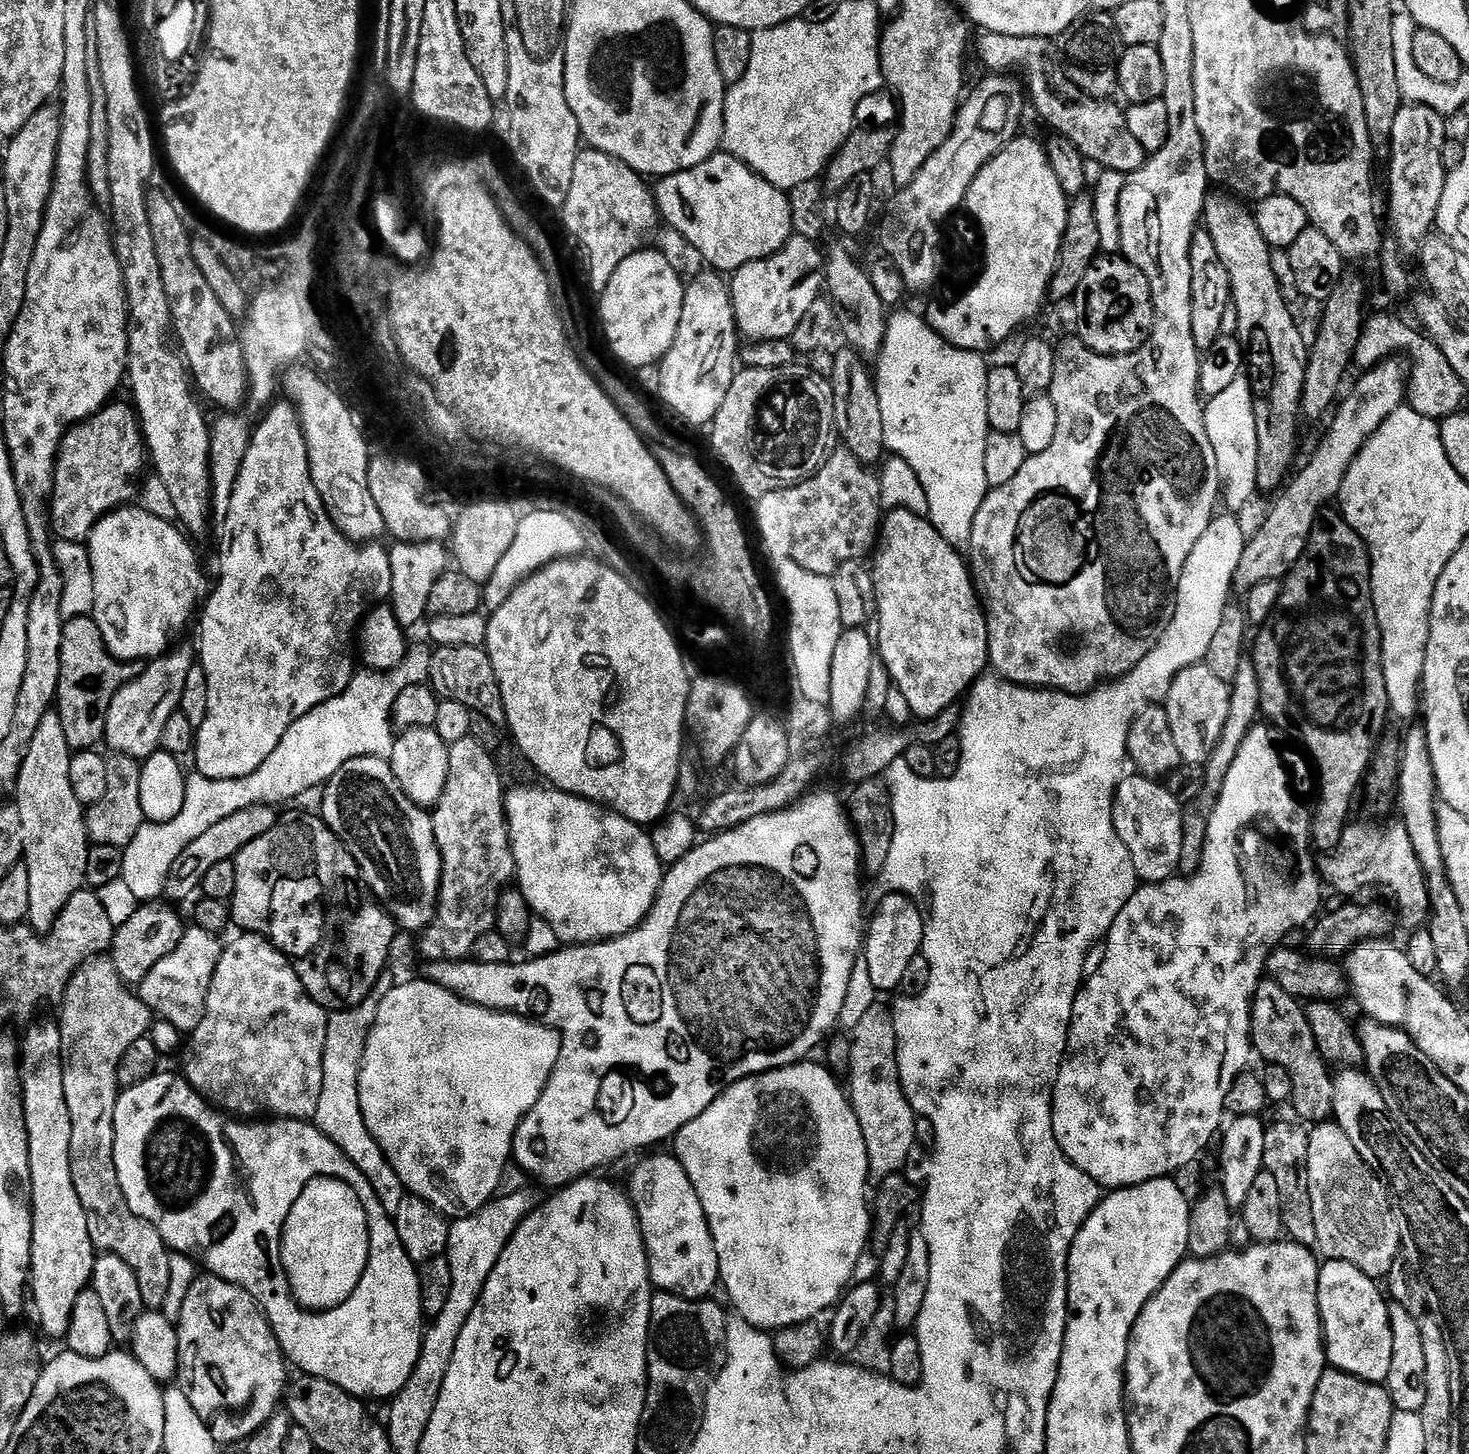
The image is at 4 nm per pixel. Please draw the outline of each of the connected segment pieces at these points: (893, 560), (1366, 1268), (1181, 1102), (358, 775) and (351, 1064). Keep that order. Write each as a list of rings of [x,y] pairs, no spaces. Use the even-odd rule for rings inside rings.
[[[894,509],[883,517],[878,547],[874,552],[876,564],[871,565],[876,616],[880,620],[880,629],[874,632],[874,640],[878,645],[879,659],[880,656],[884,659],[883,667],[891,677],[895,691],[900,691],[909,710],[920,720],[934,718],[942,714],[946,706],[957,703],[985,675],[990,664],[988,619],[984,617],[982,601],[976,595],[969,565],[960,555],[958,549],[950,546],[950,542],[946,542],[931,520],[925,517],[908,509]]]
[[[1320,1122],[1309,1131],[1308,1141],[1308,1189],[1310,1190],[1310,1206],[1312,1211],[1312,1232],[1315,1247],[1324,1260],[1341,1260],[1350,1262],[1350,1266],[1358,1266],[1362,1274],[1373,1278],[1387,1277],[1390,1266],[1394,1266],[1396,1256],[1402,1251],[1400,1232],[1402,1224],[1398,1219],[1397,1209],[1390,1199],[1389,1189],[1376,1172],[1362,1162],[1362,1154],[1354,1150],[1354,1142],[1346,1138],[1346,1134],[1335,1122]]]
[[[1253,726],[1246,734],[1246,738],[1242,742],[1242,750],[1238,750],[1238,758],[1234,758],[1234,766],[1230,766],[1230,774],[1226,774],[1226,782],[1222,782],[1222,794],[1218,798],[1218,802],[1214,806],[1214,814],[1210,814],[1210,830],[1206,830],[1206,846],[1202,850],[1202,862],[1198,866],[1198,870],[1189,876],[1177,874],[1170,880],[1163,880],[1160,884],[1144,884],[1137,887],[1136,893],[1130,898],[1130,902],[1126,902],[1126,906],[1122,906],[1122,914],[1118,914],[1118,918],[1114,918],[1114,926],[1108,931],[1106,943],[1103,945],[1104,957],[1100,960],[1100,965],[1096,968],[1096,973],[1089,975],[1085,979],[1080,992],[1076,996],[1074,1002],[1074,1010],[1072,1011],[1072,1021],[1068,1027],[1068,1048],[1064,1051],[1064,1061],[1060,1063],[1058,1070],[1058,1078],[1056,1079],[1056,1088],[1052,1091],[1052,1121],[1054,1122],[1054,1134],[1058,1146],[1066,1154],[1066,1158],[1074,1166],[1078,1166],[1078,1170],[1082,1170],[1090,1178],[1094,1178],[1094,1182],[1100,1185],[1104,1190],[1115,1190],[1118,1188],[1129,1188],[1135,1184],[1145,1184],[1151,1180],[1163,1180],[1165,1178],[1175,1177],[1175,1172],[1183,1170],[1187,1164],[1192,1164],[1204,1151],[1208,1148],[1208,1143],[1212,1139],[1217,1139],[1218,1133],[1221,1131],[1222,1123],[1220,1119],[1226,1116],[1225,1104],[1227,1102],[1228,1092],[1232,1086],[1239,1080],[1241,1073],[1249,1066],[1248,1059],[1253,1059],[1254,1049],[1252,1046],[1252,995],[1256,993],[1257,984],[1261,983],[1262,973],[1265,971],[1265,960],[1268,959],[1269,953],[1273,949],[1280,947],[1280,940],[1285,937],[1290,930],[1295,928],[1303,929],[1305,926],[1311,925],[1317,919],[1320,908],[1320,888],[1322,889],[1322,881],[1318,871],[1317,861],[1314,859],[1314,845],[1312,842],[1312,818],[1309,809],[1303,808],[1296,801],[1296,796],[1292,793],[1292,788],[1288,785],[1288,772],[1284,769],[1284,760],[1280,757],[1280,744],[1276,741],[1277,733],[1271,727],[1260,728],[1261,726]]]
[[[382,756],[354,758],[323,785],[322,819],[360,867],[367,891],[386,909],[401,929],[419,934],[436,919],[436,899],[440,893],[440,851],[434,838],[432,817],[403,792],[392,773],[389,761]]]
[[[370,995],[358,1006],[348,1008],[345,1012],[333,1012],[329,1015],[328,1035],[332,1038],[326,1042],[322,1062],[325,1091],[318,1098],[318,1110],[314,1123],[322,1134],[326,1134],[326,1138],[330,1138],[330,1142],[334,1142],[334,1146],[344,1151],[348,1161],[367,1178],[372,1189],[376,1191],[380,1205],[389,1214],[395,1214],[398,1206],[402,1206],[406,1189],[404,1183],[398,1178],[398,1174],[394,1174],[390,1162],[384,1157],[384,1151],[370,1134],[360,1109],[360,1060],[364,1057],[362,1038],[370,1034],[379,1005],[379,999],[375,995]]]

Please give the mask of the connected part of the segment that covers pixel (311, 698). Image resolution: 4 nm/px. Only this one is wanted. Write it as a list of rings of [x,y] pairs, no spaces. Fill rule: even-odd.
[[[283,402],[284,404],[273,403],[271,407],[263,413],[264,421],[260,425],[255,425],[254,431],[251,433],[248,449],[246,450],[246,458],[242,458],[242,470],[238,474],[238,482],[234,486],[234,494],[230,498],[230,506],[227,512],[223,513],[222,520],[224,520],[224,529],[220,532],[220,581],[216,584],[216,589],[212,593],[207,593],[206,599],[202,604],[202,611],[198,616],[198,624],[200,620],[200,656],[198,652],[198,664],[204,667],[204,721],[199,721],[196,729],[196,746],[194,749],[194,757],[196,756],[195,771],[199,775],[210,778],[211,780],[237,780],[243,776],[254,774],[258,770],[258,766],[262,766],[262,762],[266,762],[266,758],[270,758],[270,754],[274,754],[274,750],[278,746],[278,742],[282,742],[282,734],[286,734],[286,730],[290,730],[290,726],[294,726],[294,722],[298,722],[298,718],[302,718],[310,710],[314,710],[314,706],[318,706],[322,702],[326,702],[330,698],[334,698],[338,694],[342,694],[346,690],[346,686],[350,683],[354,675],[354,667],[352,668],[352,660],[354,664],[354,652],[348,647],[353,647],[354,637],[357,635],[360,621],[364,619],[366,613],[373,606],[387,601],[392,594],[392,567],[390,566],[390,552],[386,547],[383,548],[383,543],[380,542],[357,542],[346,538],[342,533],[336,529],[336,524],[328,517],[328,512],[324,509],[322,498],[318,494],[318,490],[312,481],[310,474],[310,462],[308,461],[308,451],[306,450],[306,438],[304,431],[300,429],[300,418],[296,414],[296,409],[292,407],[291,403]]]

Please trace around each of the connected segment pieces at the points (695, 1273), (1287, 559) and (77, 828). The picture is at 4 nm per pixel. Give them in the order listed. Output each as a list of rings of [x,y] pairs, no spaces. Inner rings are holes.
[[[675,1155],[648,1156],[637,1163],[636,1169],[626,1180],[628,1199],[636,1207],[636,1217],[640,1223],[640,1234],[644,1239],[644,1250],[648,1255],[648,1277],[652,1279],[653,1289],[664,1294],[679,1294],[685,1300],[702,1300],[713,1295],[712,1291],[720,1284],[718,1250],[698,1202],[698,1194]]]
[[[1389,358],[1374,368],[1367,369],[1353,386],[1352,393],[1339,401],[1335,409],[1336,417],[1333,418],[1328,433],[1321,438],[1316,453],[1296,477],[1293,475],[1287,481],[1275,497],[1277,500],[1273,502],[1268,517],[1261,522],[1260,529],[1253,536],[1251,533],[1250,539],[1245,543],[1242,562],[1238,562],[1234,581],[1237,589],[1240,587],[1248,590],[1255,585],[1283,581],[1305,559],[1312,530],[1319,521],[1316,519],[1320,516],[1320,507],[1331,500],[1333,503],[1339,497],[1342,482],[1364,443],[1376,433],[1382,422],[1386,422],[1386,418],[1390,418],[1390,414],[1394,414],[1394,410],[1405,403],[1408,376],[1405,365],[1403,368],[1396,360],[1399,359]]]
[[[48,712],[34,740],[26,750],[22,770],[16,779],[14,807],[22,818],[24,854],[22,862],[30,870],[30,910],[27,923],[32,931],[49,932],[66,902],[85,887],[86,854],[90,847],[86,808],[74,798],[70,786],[70,762],[74,749],[66,742],[59,712]]]

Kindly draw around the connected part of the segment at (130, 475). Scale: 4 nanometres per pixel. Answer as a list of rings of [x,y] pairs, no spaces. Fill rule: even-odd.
[[[109,403],[83,424],[71,428],[60,443],[50,497],[50,528],[56,540],[87,541],[96,521],[118,508],[131,505],[140,495],[142,481],[146,476],[146,441],[135,407],[131,403],[116,403]]]

